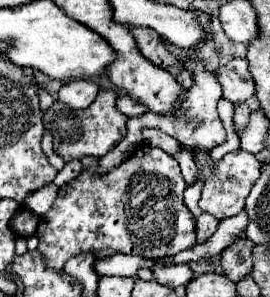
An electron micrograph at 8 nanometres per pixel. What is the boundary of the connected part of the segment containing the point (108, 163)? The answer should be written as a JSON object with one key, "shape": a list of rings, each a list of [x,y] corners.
{"shape":[[[163,39],[163,45],[177,57],[177,61],[181,61],[185,65],[185,69],[193,77],[193,85],[185,91],[185,97],[183,97],[181,105],[177,105],[177,109],[173,109],[173,113],[155,115],[155,113],[147,111],[141,117],[130,118],[127,121],[127,135],[125,135],[125,139],[113,151],[109,151],[105,157],[99,159],[97,173],[107,173],[109,169],[113,169],[113,165],[119,165],[119,161],[125,161],[125,157],[129,157],[129,153],[142,143],[143,127],[157,127],[157,129],[173,135],[183,147],[191,147],[191,149],[213,149],[215,145],[221,145],[225,141],[225,129],[223,129],[221,119],[217,115],[217,103],[221,99],[221,85],[219,85],[217,75],[213,75],[207,67],[203,67],[203,63],[197,61],[193,55],[189,55],[185,49],[173,47],[165,39]]]}

